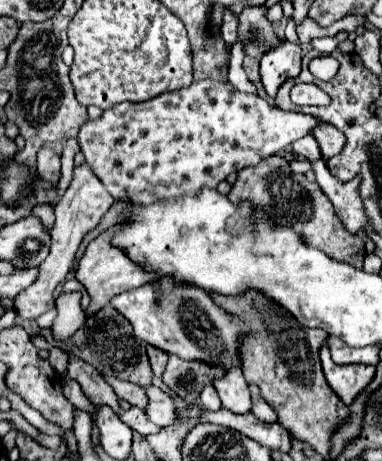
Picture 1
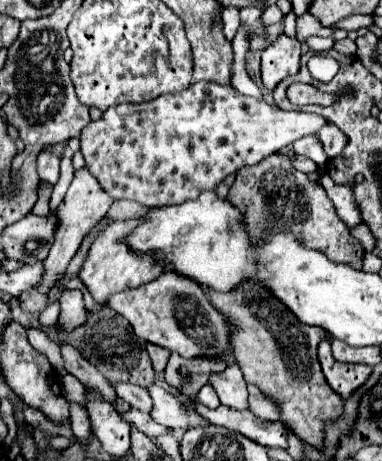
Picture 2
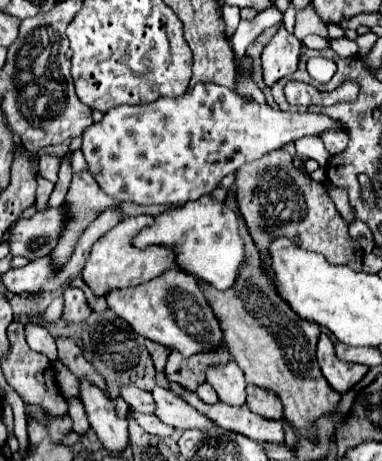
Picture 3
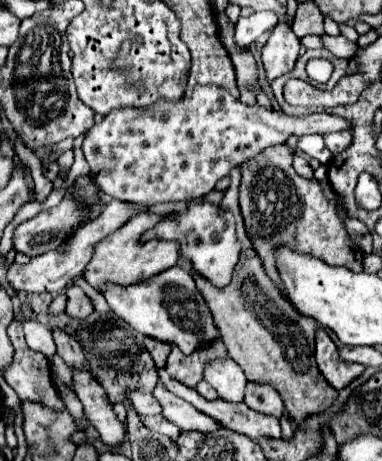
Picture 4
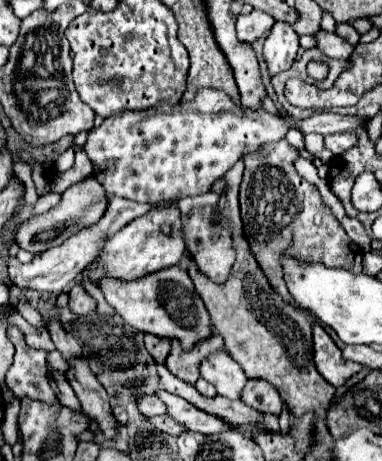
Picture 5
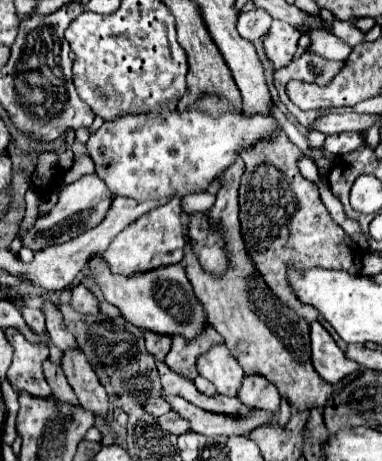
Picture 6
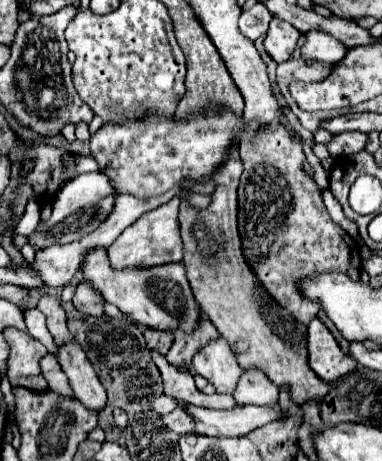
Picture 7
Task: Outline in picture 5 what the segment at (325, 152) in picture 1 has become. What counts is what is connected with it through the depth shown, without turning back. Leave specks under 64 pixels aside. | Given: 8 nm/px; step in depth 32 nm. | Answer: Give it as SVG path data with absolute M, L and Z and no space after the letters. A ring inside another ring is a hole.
M354 132L330 134L330 136L324 136L324 144L332 154L342 154L348 148L352 148L352 144L356 144L356 134Z

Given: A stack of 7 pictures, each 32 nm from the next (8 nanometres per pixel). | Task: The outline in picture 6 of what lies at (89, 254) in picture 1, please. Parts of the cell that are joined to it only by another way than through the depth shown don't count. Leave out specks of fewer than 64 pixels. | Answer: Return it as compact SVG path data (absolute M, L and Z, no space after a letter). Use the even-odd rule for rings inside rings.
M172 198L168 204L158 206L150 210L148 214L134 220L130 226L126 226L106 248L102 258L106 260L112 274L132 276L150 272L162 266L178 264L184 256L184 234L182 234L182 222L180 222L180 200Z

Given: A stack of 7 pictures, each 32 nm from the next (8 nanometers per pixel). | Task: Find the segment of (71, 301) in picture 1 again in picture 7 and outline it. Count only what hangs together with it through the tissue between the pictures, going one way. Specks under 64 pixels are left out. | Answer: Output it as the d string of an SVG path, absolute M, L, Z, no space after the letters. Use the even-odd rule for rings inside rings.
M78 284L74 298L72 298L72 304L82 314L90 314L90 316L102 316L104 314L102 296L94 288L90 288L88 284Z

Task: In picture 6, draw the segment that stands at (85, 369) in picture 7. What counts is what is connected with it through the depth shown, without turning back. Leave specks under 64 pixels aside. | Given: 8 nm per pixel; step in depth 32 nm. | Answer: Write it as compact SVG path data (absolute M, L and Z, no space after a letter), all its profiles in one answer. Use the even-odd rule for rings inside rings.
M76 352L76 356L62 356L64 374L74 388L80 406L94 416L106 418L108 416L108 394L100 380L96 378L92 366L88 364L84 352Z

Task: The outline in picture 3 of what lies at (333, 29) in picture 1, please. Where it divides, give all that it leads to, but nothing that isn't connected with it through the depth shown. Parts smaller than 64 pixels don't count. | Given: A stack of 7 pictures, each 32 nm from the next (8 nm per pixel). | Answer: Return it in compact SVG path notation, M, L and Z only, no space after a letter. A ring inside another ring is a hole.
M306 6L296 14L296 28L294 36L298 40L304 40L308 34L318 34L318 36L328 36L328 28L320 24L320 18L316 18L316 12L312 12L312 6Z

